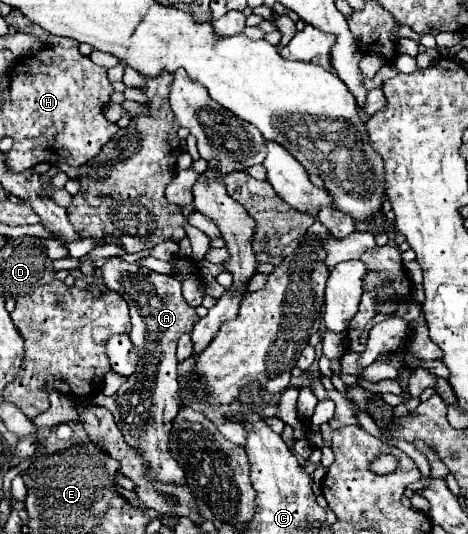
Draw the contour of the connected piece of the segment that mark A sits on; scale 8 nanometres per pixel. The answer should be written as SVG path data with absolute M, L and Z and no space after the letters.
M113 257L103 265L103 283L107 289L117 291L129 303L131 309L131 333L129 339L137 347L139 365L135 373L119 387L115 397L103 397L97 393L93 403L107 407L119 431L123 433L125 443L135 449L141 459L149 465L147 479L159 483L187 485L183 469L171 455L169 433L175 415L179 413L179 383L177 383L177 359L175 347L183 333L191 333L193 325L199 321L199 315L191 305L185 303L181 295L181 283L171 275L161 275L141 267L137 261L127 263L121 257Z

